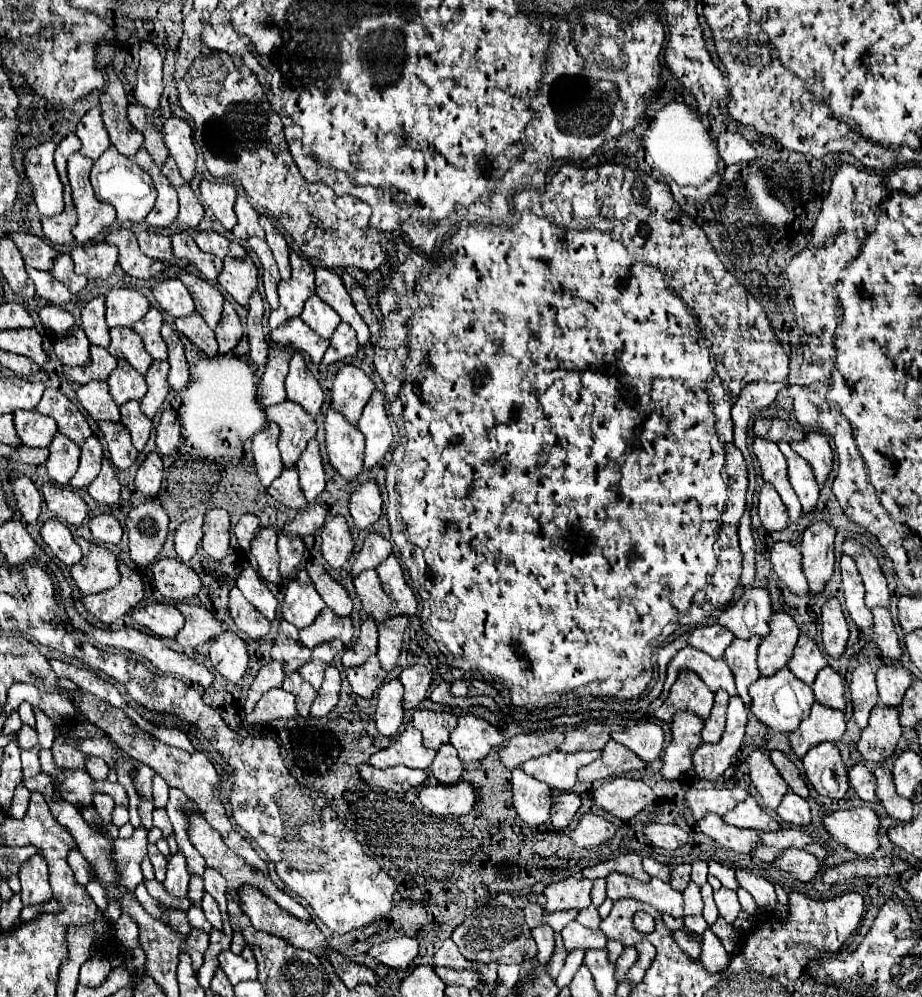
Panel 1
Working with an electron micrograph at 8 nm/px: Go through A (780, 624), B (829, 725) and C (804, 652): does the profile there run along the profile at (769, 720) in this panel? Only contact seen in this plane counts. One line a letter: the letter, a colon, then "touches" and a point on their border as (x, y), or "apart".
A: touches (773, 673)
B: touches (802, 718)
C: touches (797, 677)

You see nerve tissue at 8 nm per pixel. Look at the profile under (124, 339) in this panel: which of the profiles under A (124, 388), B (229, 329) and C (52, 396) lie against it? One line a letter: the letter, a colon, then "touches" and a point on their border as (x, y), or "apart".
A: touches (132, 366)
B: apart
C: apart

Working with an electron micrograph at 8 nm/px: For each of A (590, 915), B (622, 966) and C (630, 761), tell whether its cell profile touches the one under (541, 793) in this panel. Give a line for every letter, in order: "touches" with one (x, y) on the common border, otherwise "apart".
A: apart
B: apart
C: apart

